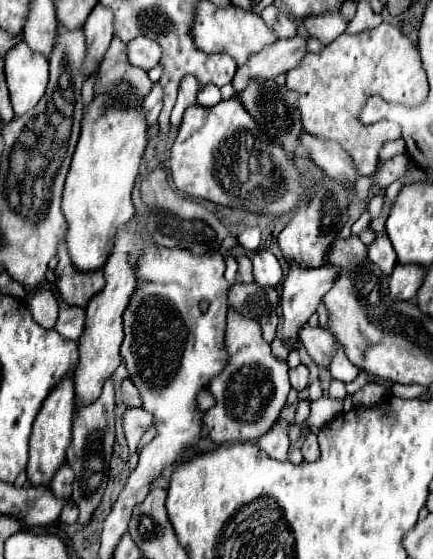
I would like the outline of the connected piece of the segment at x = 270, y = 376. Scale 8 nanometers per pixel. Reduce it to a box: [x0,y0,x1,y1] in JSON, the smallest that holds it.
[205,307,291,445]

